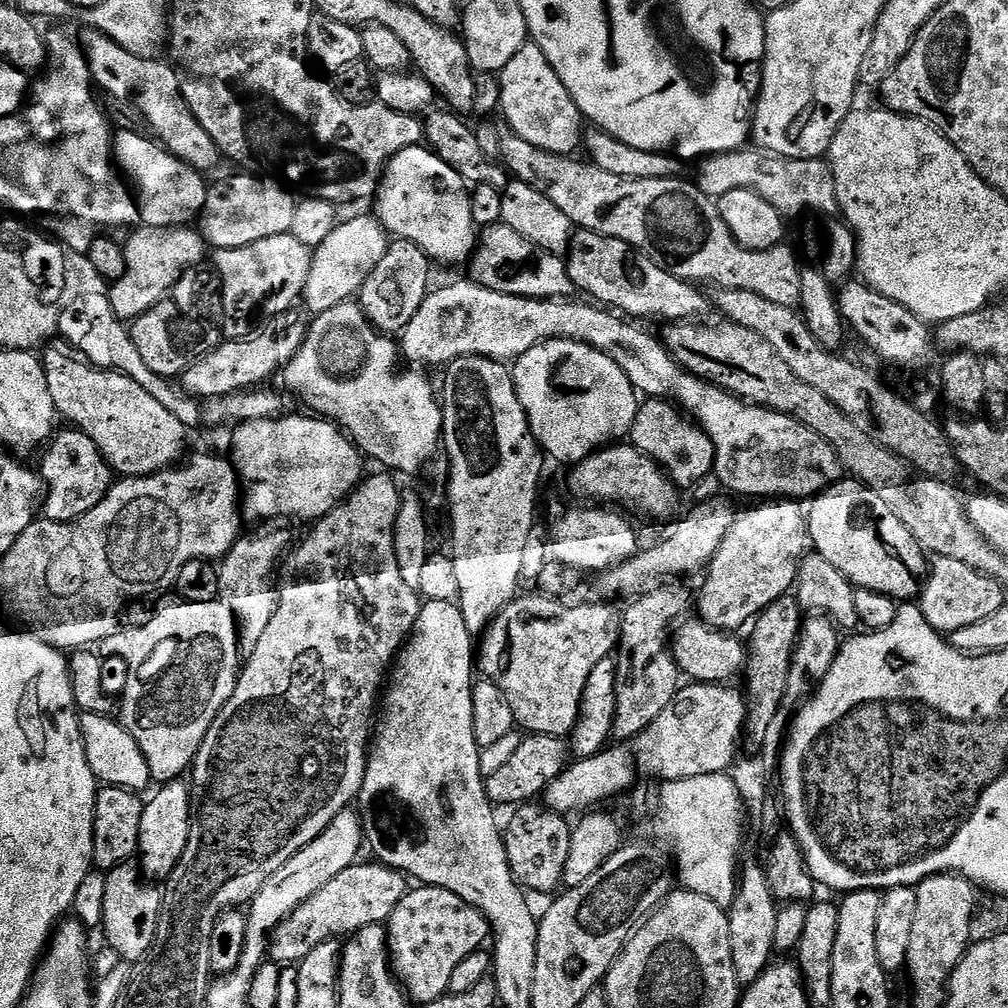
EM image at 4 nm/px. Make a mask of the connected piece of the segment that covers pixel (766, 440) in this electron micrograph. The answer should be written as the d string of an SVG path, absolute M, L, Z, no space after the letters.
M471 278L460 280L457 284L448 284L445 288L429 291L425 300L418 308L418 312L414 314L414 318L404 330L398 340L398 348L404 356L409 360L409 365L424 366L420 364L440 364L439 366L447 366L451 360L457 360L463 356L489 356L491 360L498 360L501 362L514 362L522 354L526 354L526 350L530 350L534 346L538 346L547 340L573 340L574 342L582 342L588 344L594 350L598 350L602 354L609 356L614 362L618 364L622 370L622 374L626 374L626 378L630 378L630 382L636 388L637 393L643 394L648 398L667 398L669 401L675 402L699 427L703 428L704 433L711 438L712 445L716 451L716 466L714 469L715 479L720 479L726 487L732 492L737 492L740 496L762 496L758 498L801 498L800 496L808 495L808 498L815 497L817 494L824 491L829 484L833 483L841 475L842 469L837 461L836 452L821 438L814 430L810 430L804 424L800 424L792 416L788 416L785 412L773 412L771 408L761 408L759 404L750 404L740 399L739 396L734 396L730 392L725 392L722 388L717 388L714 384L709 384L708 381L700 379L698 376L692 375L690 372L685 372L675 360L668 354L667 348L659 339L656 340L648 332L643 332L639 328L641 325L636 322L629 322L627 319L621 318L615 311L605 310L603 307L597 306L592 302L584 302L588 304L575 304L575 299L572 298L533 298L530 296L511 296L510 294L502 294L495 292L489 288L483 288Z

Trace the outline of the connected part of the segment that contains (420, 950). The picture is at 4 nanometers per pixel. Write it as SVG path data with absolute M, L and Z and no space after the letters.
M413 887L398 902L386 927L393 973L413 1005L430 1006L445 999L454 970L490 940L488 919L445 888Z

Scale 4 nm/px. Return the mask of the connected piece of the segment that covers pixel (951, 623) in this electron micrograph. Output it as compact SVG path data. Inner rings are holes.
M942 556L933 559L927 569L918 605L926 622L930 622L935 632L951 634L962 630L962 626L974 626L974 622L982 622L982 618L990 618L990 614L1002 610L1006 596L1000 588L1003 588L1001 581L983 576L978 570L962 562L954 562L954 558Z

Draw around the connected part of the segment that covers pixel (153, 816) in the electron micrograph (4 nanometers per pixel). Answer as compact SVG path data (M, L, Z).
M183 779L157 787L156 793L144 805L142 826L140 827L140 851L138 863L140 871L152 882L164 882L171 876L190 838L194 819L194 804L188 801L188 788Z

